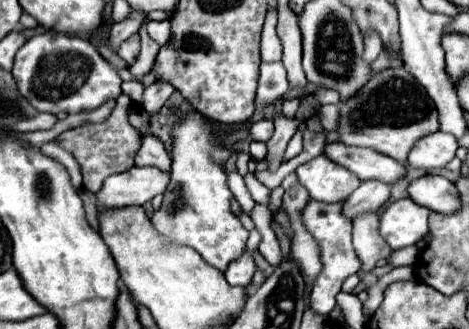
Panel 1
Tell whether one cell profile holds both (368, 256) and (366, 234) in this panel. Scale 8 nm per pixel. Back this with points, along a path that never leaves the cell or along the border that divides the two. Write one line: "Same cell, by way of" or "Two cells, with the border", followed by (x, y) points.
Same cell, by way of (367, 245)

